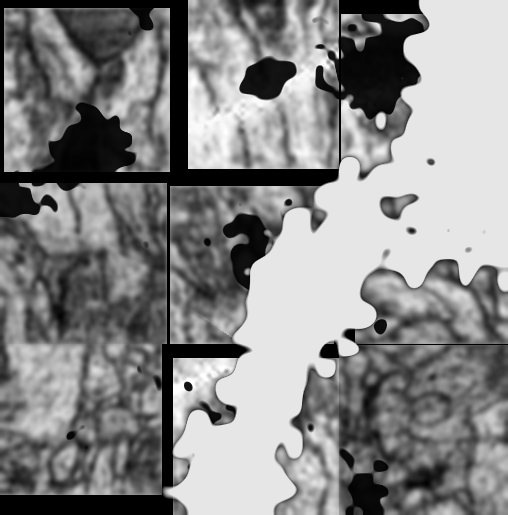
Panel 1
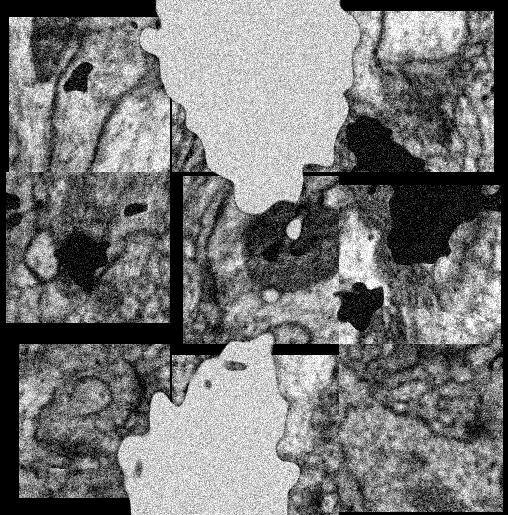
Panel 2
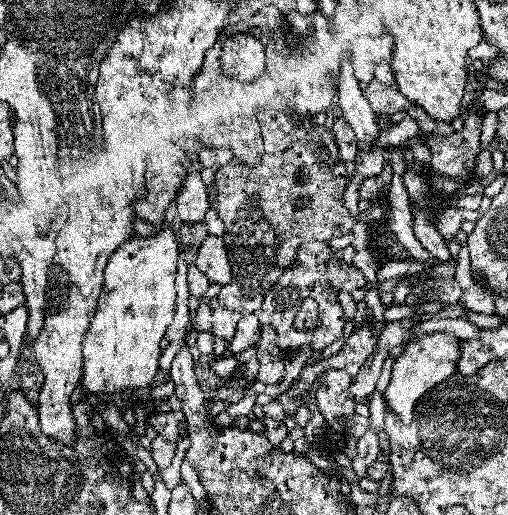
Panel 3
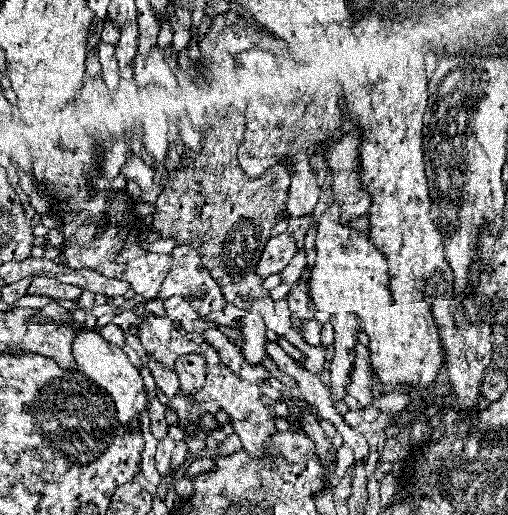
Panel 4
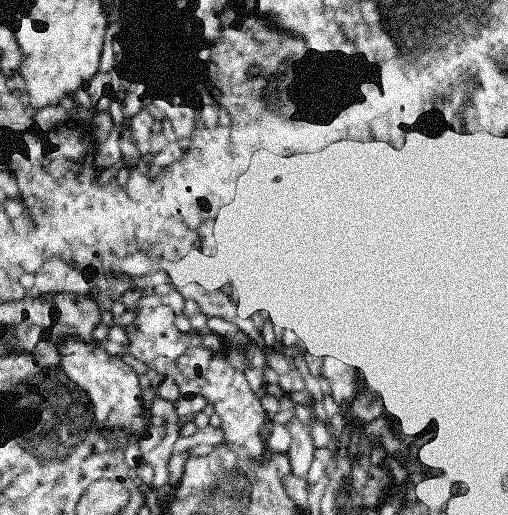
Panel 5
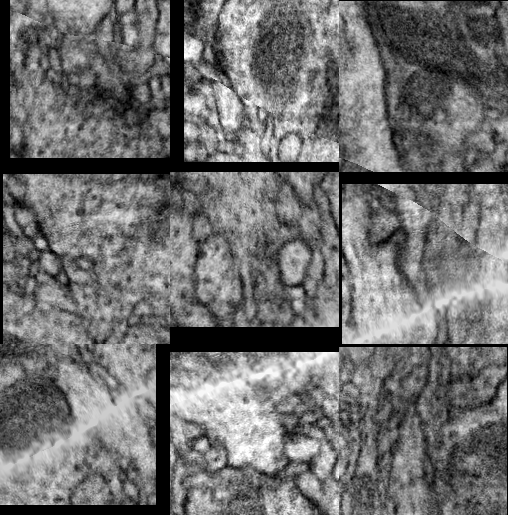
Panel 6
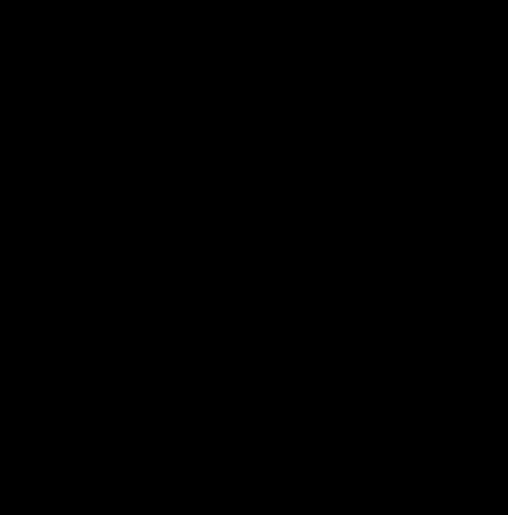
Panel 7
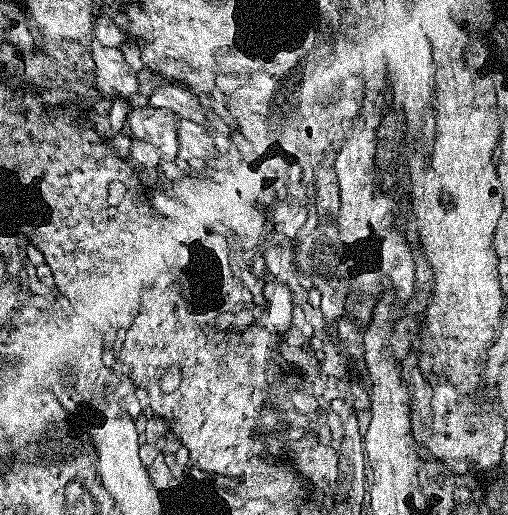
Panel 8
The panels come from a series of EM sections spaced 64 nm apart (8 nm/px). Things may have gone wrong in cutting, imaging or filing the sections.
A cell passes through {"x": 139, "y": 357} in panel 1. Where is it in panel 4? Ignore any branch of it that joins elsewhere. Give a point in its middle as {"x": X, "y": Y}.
{"x": 110, "y": 34}

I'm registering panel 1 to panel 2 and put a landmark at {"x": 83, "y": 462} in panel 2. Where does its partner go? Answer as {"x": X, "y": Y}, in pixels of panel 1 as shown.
{"x": 420, "y": 494}

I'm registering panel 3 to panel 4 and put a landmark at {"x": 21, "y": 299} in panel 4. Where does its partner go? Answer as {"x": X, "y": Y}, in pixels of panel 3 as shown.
{"x": 466, "y": 304}

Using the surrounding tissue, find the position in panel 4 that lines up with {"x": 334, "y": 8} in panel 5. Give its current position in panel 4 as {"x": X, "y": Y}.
{"x": 338, "y": 4}

